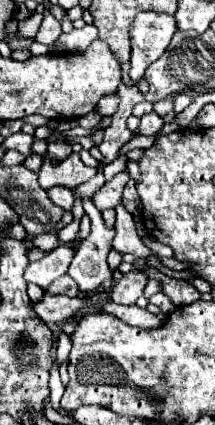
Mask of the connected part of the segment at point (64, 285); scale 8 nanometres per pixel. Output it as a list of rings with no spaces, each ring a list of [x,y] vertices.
[[[63,275],[63,277],[55,279],[45,289],[45,293],[49,293],[49,295],[69,295],[69,297],[75,297],[79,293],[79,289],[77,289],[77,283],[69,275]]]

